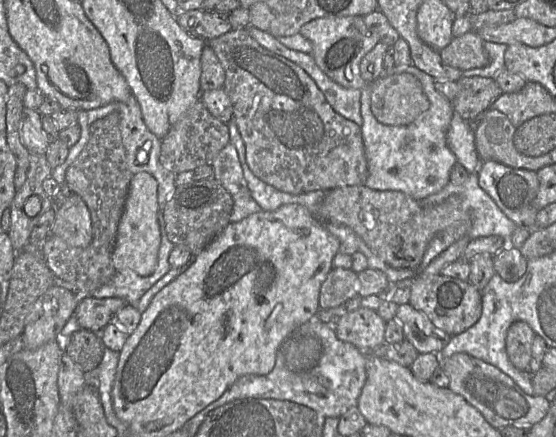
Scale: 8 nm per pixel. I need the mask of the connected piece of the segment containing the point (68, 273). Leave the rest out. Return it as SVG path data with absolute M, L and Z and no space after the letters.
M113 112L97 119L90 126L87 144L66 170L66 183L84 200L90 211L92 241L86 248L72 247L60 237L50 234L40 246L40 254L53 274L75 285L79 298L92 296L93 292L108 284L117 272L112 252L132 176L122 143L119 114Z

